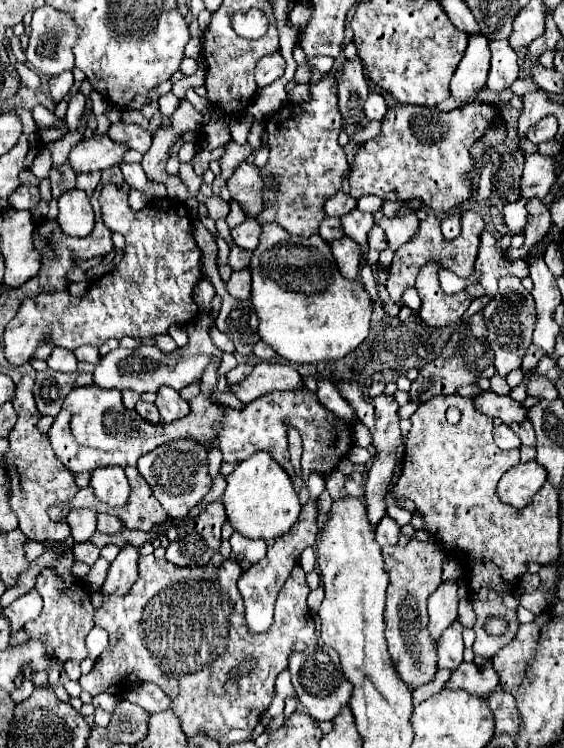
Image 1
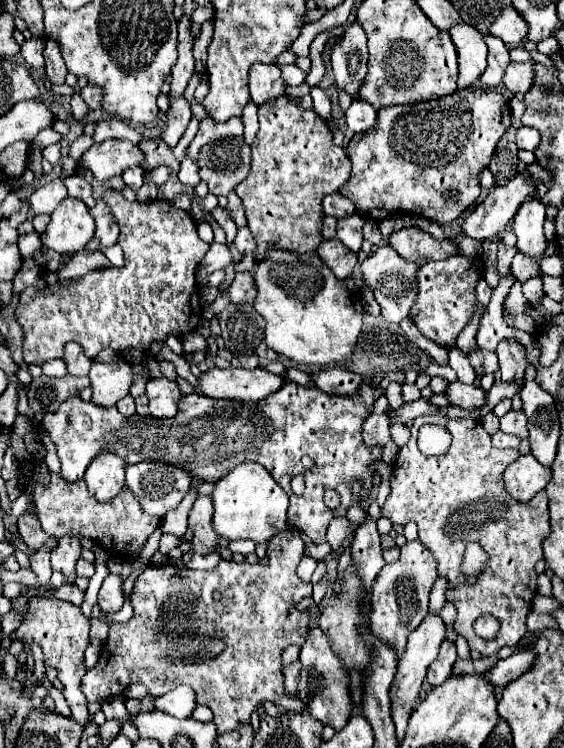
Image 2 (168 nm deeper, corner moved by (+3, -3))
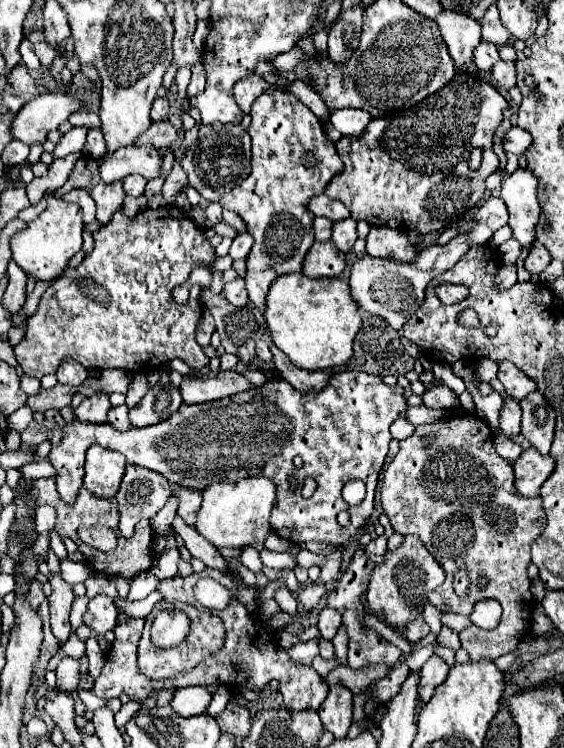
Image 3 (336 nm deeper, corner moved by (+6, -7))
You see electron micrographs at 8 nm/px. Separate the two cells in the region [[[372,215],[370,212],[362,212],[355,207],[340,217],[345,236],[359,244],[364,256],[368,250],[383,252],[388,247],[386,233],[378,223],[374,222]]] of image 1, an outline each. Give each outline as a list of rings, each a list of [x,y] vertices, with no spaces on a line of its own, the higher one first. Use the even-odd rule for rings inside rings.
[[[358,208],[350,210],[347,214],[340,217],[342,227],[345,230],[345,236],[350,237],[361,247],[361,251],[365,256],[368,253],[367,237],[375,226],[373,214],[370,212],[362,212]]]
[[[375,223],[375,226],[370,230],[367,241],[369,250],[383,252],[383,250],[386,250],[388,247],[386,233],[384,233],[383,228],[381,228],[378,223]]]

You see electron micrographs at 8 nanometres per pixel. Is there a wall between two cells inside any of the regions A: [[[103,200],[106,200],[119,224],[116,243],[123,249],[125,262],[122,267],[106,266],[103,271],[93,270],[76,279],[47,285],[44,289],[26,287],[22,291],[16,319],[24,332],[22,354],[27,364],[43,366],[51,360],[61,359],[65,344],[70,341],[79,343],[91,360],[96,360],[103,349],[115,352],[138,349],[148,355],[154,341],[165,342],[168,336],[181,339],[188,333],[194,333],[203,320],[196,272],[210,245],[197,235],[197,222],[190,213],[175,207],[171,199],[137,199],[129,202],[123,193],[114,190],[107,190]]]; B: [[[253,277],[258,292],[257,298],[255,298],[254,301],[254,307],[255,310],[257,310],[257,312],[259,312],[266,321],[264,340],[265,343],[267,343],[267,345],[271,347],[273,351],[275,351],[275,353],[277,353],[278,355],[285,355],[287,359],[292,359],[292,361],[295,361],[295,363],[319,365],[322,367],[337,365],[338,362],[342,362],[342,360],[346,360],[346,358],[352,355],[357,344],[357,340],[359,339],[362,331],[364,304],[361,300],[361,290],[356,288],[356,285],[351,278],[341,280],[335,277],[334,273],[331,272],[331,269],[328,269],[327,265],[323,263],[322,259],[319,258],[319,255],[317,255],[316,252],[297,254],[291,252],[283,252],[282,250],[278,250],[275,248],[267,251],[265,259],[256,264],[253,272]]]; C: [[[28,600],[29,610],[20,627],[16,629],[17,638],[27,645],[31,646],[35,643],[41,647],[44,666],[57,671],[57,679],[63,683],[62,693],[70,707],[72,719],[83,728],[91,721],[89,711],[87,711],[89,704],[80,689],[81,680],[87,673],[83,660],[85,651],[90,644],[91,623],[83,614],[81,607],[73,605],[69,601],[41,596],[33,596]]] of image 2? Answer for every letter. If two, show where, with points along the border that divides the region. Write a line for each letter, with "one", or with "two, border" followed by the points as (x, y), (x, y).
A: one
B: one
C: one

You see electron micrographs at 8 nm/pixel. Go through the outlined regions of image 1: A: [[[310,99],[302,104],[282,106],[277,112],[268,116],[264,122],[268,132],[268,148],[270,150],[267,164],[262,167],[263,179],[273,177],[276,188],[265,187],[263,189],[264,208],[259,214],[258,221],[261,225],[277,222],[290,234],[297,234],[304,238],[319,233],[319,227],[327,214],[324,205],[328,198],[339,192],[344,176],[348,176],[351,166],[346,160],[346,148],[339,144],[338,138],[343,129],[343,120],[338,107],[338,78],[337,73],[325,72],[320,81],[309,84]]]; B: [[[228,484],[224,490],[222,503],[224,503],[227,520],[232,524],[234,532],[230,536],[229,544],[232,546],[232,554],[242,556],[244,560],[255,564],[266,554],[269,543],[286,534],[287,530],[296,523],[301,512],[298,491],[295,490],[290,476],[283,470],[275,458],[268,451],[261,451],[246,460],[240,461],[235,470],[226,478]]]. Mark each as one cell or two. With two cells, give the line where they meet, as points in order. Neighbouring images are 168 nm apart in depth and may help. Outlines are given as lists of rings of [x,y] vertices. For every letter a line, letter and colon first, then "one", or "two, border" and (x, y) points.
A: one
B: two, border (234, 531), (238, 531), (246, 537), (265, 540), (268, 543)

